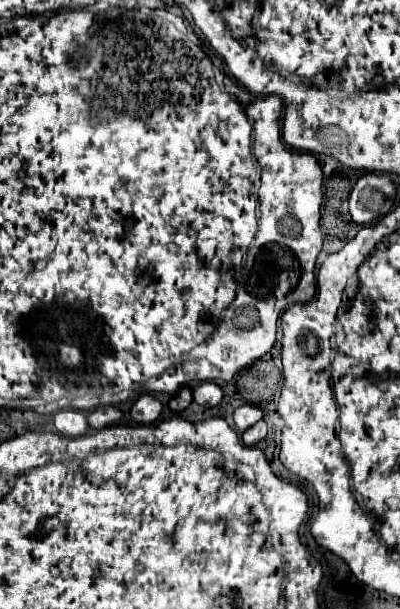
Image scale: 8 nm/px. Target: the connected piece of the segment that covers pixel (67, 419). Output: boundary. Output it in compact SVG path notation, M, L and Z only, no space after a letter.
M59 411L55 413L55 427L59 433L67 437L81 437L81 433L89 431L89 423L85 413L81 411Z

